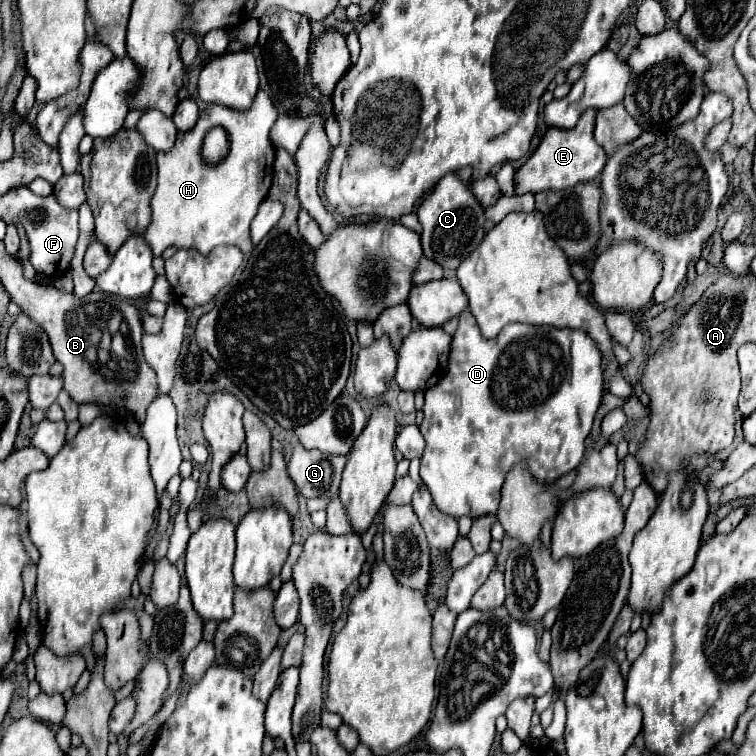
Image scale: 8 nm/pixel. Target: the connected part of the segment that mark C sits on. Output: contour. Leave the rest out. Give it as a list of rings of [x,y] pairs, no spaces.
[[[456,173],[444,175],[436,187],[426,195],[416,211],[422,225],[420,241],[424,257],[438,263],[442,269],[458,269],[458,265],[480,245],[484,239],[484,207],[474,197],[472,189],[464,185]]]

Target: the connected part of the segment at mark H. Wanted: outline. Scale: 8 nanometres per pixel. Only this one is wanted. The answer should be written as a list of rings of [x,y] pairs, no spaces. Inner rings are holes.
[[[258,91],[256,99],[254,99],[254,103],[252,103],[252,107],[250,107],[248,111],[244,111],[244,113],[228,113],[228,111],[224,109],[224,123],[216,123],[216,121],[212,121],[212,115],[206,111],[206,113],[202,113],[202,115],[198,117],[198,123],[194,125],[192,131],[188,131],[188,133],[178,133],[176,143],[174,143],[174,147],[172,147],[168,153],[158,153],[158,155],[156,155],[156,165],[158,165],[158,185],[156,185],[156,191],[154,191],[152,201],[150,201],[152,221],[150,221],[150,225],[148,225],[146,233],[144,233],[144,239],[146,239],[146,243],[152,247],[154,255],[162,255],[162,251],[164,251],[166,247],[170,247],[170,245],[174,245],[174,247],[178,247],[178,249],[182,249],[182,247],[184,247],[184,249],[196,249],[196,251],[200,251],[202,255],[210,253],[214,247],[220,247],[220,245],[234,245],[234,247],[238,247],[242,253],[250,253],[250,249],[252,249],[252,241],[250,241],[250,221],[254,219],[254,215],[256,215],[256,211],[258,211],[258,205],[266,199],[268,189],[270,189],[270,185],[272,185],[274,147],[272,147],[272,143],[270,143],[270,139],[268,139],[268,133],[270,133],[270,127],[274,125],[276,117],[278,117],[278,113],[276,113],[276,107],[272,105],[272,99],[270,99],[264,91]],[[214,123],[216,123],[216,125],[224,125],[224,129],[226,129],[226,135],[228,135],[228,153],[226,153],[226,157],[220,159],[218,163],[208,163],[208,161],[202,157],[202,145],[204,145],[204,137],[206,137],[206,133],[208,133],[212,127],[216,127]]]

